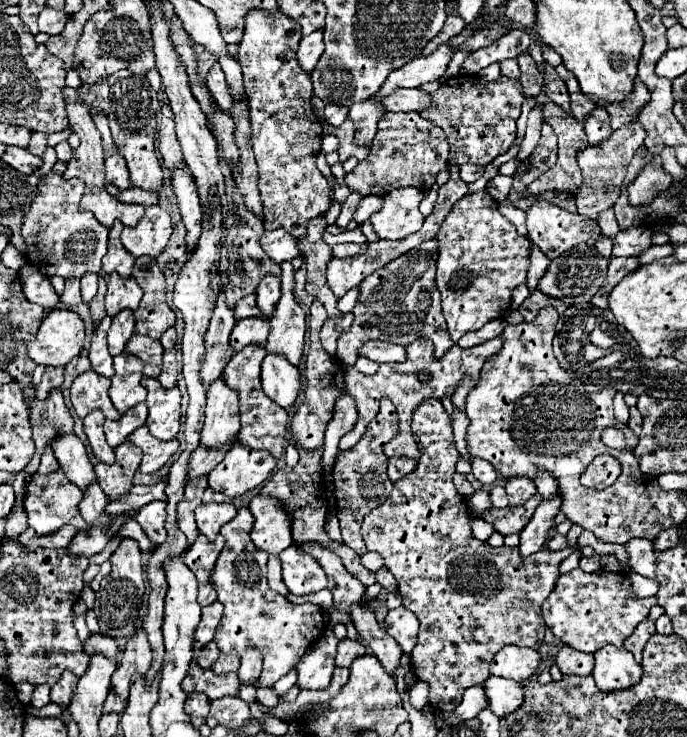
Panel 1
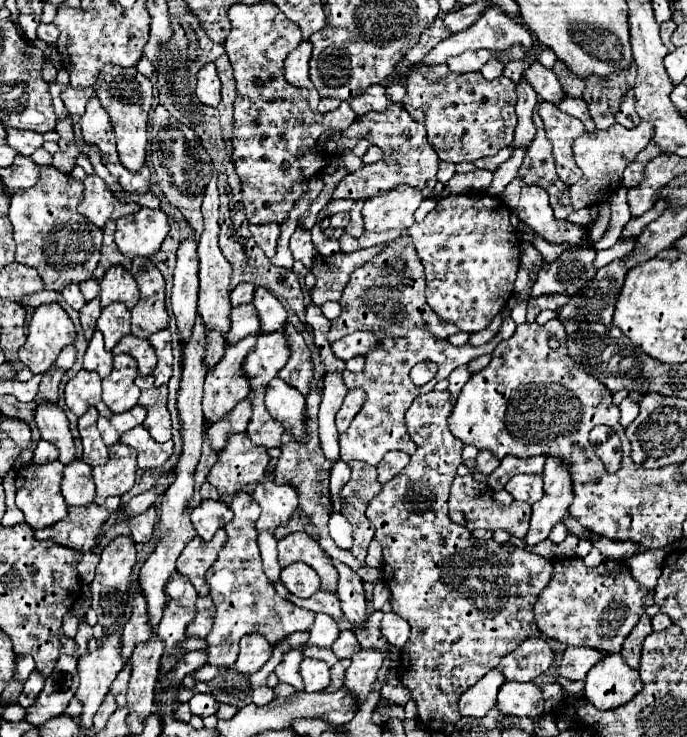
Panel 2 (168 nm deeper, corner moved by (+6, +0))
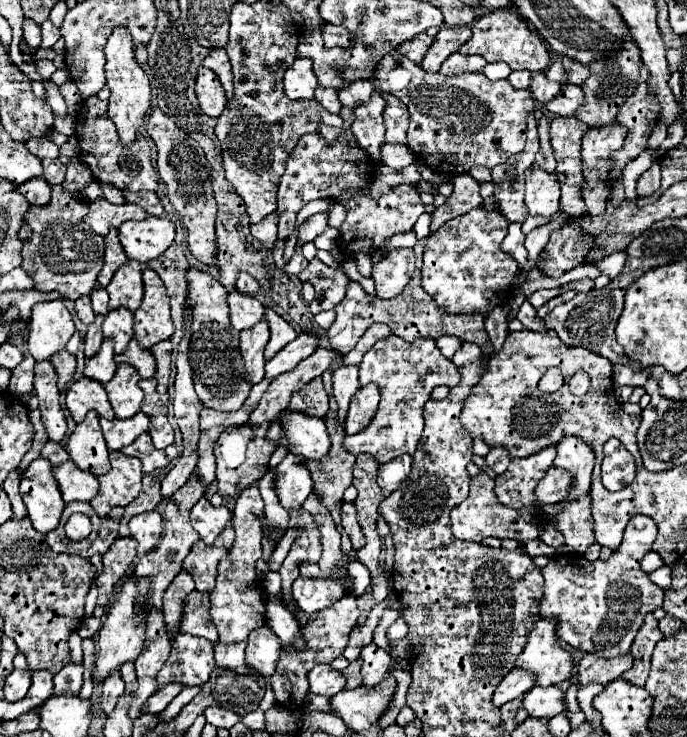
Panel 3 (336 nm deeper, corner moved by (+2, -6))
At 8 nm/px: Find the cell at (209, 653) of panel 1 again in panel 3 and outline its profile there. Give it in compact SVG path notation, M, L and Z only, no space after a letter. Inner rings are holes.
M169 685L169 687L163 687L161 691L153 693L153 695L147 699L147 703L143 703L143 715L145 715L145 713L153 713L153 715L161 713L161 711L171 703L171 699L179 695L179 691L181 691L179 685Z

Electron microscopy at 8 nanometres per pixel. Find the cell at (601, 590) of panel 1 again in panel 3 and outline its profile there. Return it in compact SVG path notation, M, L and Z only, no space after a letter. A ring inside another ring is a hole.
M635 515L625 529L623 543L607 561L587 561L583 555L555 555L541 569L545 577L539 613L557 619L557 637L567 645L595 653L597 657L617 657L629 653L631 643L643 625L643 617L663 603L665 589L655 587L641 569L641 559L651 551L657 527L649 517Z

